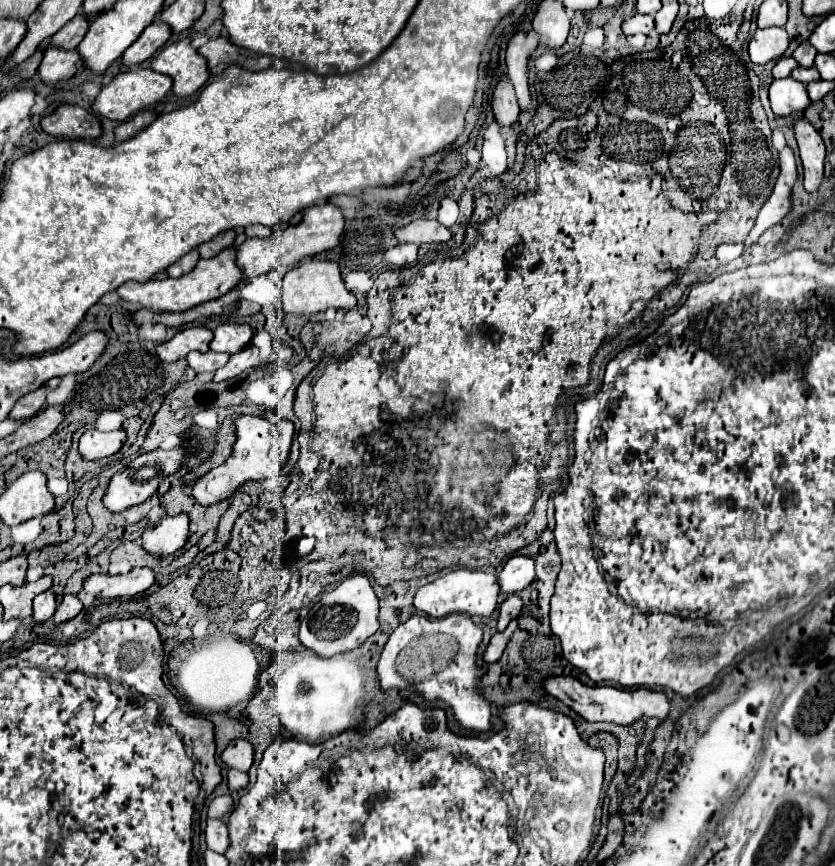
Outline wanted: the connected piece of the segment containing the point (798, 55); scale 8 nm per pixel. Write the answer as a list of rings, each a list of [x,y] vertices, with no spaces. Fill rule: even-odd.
[[[804,40],[796,50],[794,50],[794,58],[796,58],[796,62],[800,64],[800,66],[804,66],[804,68],[808,68],[808,66],[812,66],[814,64],[814,58],[816,58],[816,48],[808,42],[808,40]]]

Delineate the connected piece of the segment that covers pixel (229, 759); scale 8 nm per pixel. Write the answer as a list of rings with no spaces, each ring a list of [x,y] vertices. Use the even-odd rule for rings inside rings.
[[[234,740],[230,742],[224,752],[222,752],[222,762],[228,768],[236,768],[240,772],[248,772],[252,762],[254,762],[254,752],[252,752],[252,744],[248,740]]]

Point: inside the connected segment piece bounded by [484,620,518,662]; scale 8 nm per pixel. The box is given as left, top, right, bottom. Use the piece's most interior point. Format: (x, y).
(496, 646)

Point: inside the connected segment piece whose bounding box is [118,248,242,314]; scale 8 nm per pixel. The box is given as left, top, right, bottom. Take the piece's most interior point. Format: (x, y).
(212, 278)

